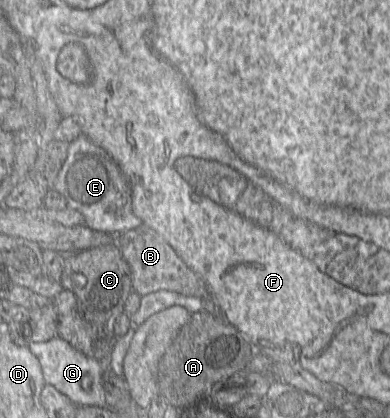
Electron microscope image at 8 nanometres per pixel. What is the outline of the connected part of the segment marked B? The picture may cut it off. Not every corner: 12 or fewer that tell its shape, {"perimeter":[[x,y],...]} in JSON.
{"perimeter":[[146,224],[117,234],[140,296],[168,290],[210,296],[162,236]]}

